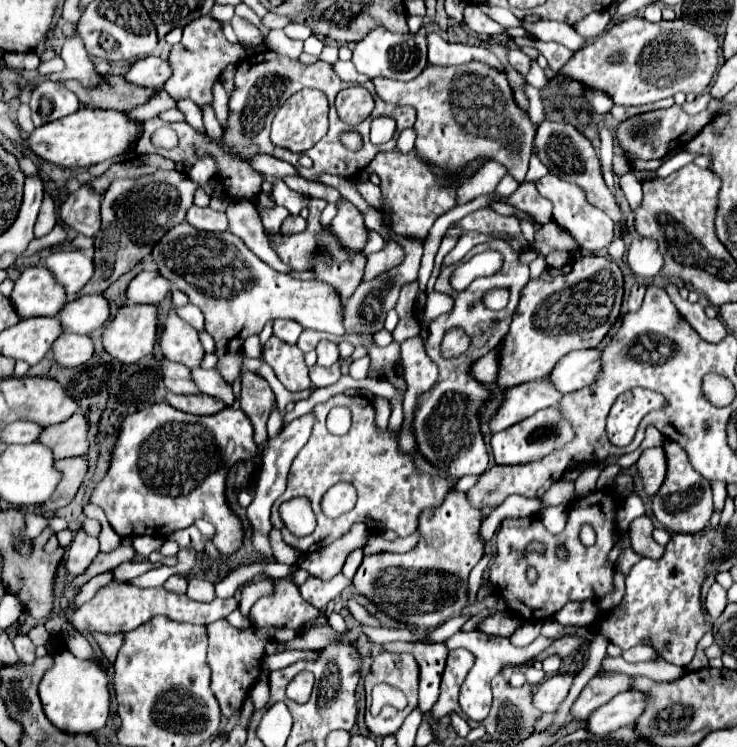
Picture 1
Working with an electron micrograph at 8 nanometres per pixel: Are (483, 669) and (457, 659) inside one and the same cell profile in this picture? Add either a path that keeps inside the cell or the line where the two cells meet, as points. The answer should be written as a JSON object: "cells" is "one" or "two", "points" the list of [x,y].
{"cells":"two","points":[[449,651],[456,648],[465,648],[475,656],[475,664],[460,690],[459,703],[465,716]]}

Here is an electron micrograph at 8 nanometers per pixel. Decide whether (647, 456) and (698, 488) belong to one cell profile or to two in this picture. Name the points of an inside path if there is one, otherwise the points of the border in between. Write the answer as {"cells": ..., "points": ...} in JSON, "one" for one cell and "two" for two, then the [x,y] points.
{"cells":"two","points":[[652,499],[664,485],[664,480],[666,480],[668,473],[668,457],[662,445]]}

